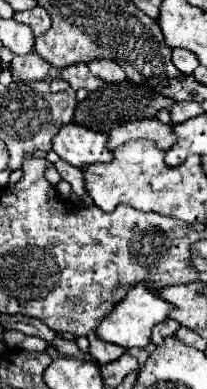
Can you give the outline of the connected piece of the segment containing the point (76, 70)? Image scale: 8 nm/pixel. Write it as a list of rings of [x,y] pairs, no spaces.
[[[75,63],[71,67],[63,67],[63,69],[59,69],[59,77],[65,79],[73,89],[95,91],[103,85],[103,81],[99,81],[99,77],[91,75],[87,63]]]

